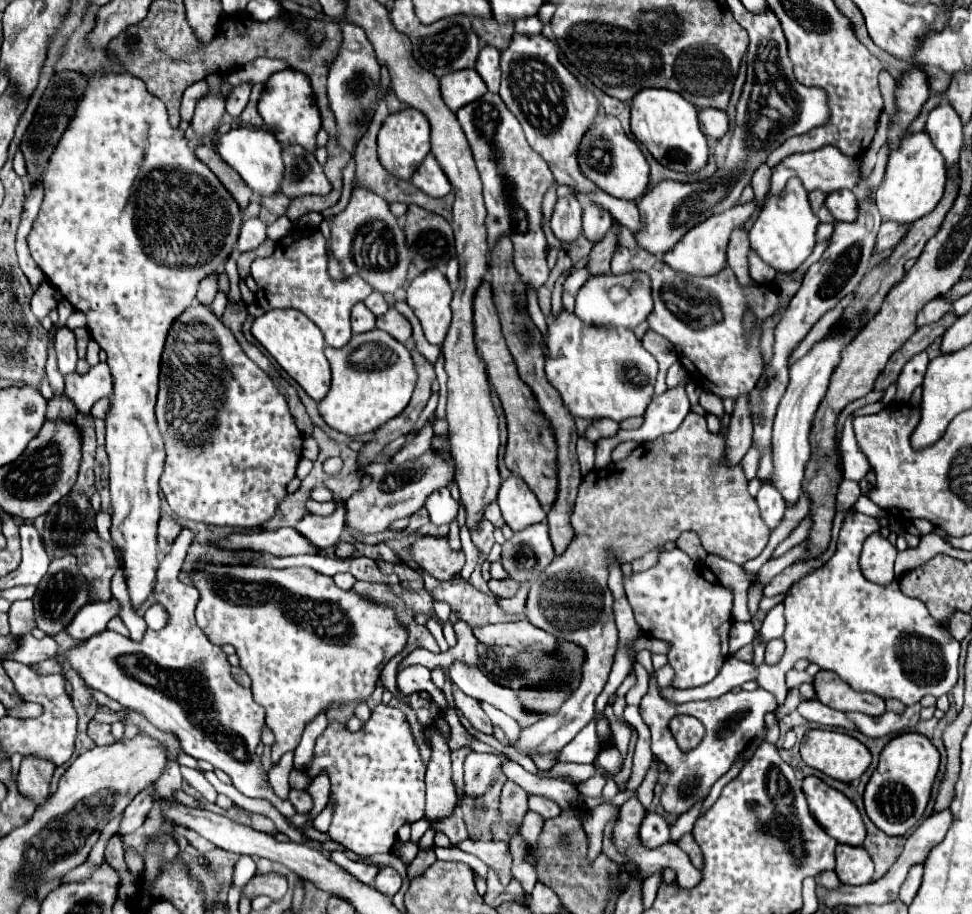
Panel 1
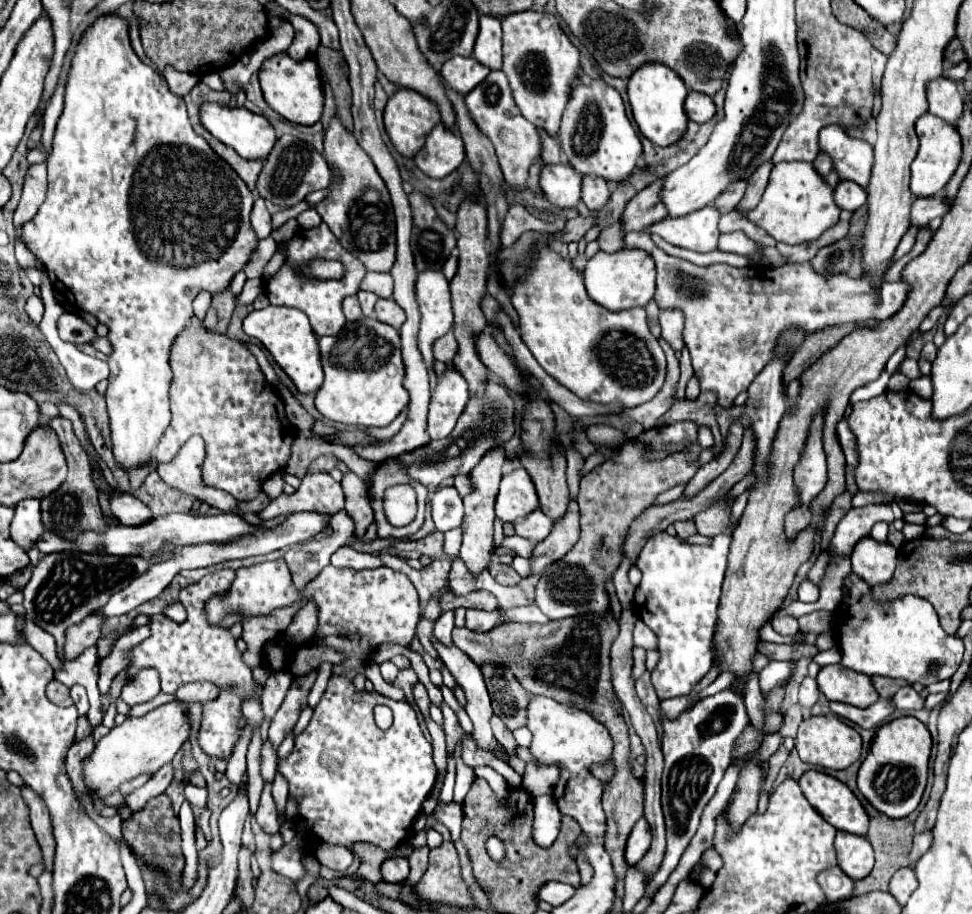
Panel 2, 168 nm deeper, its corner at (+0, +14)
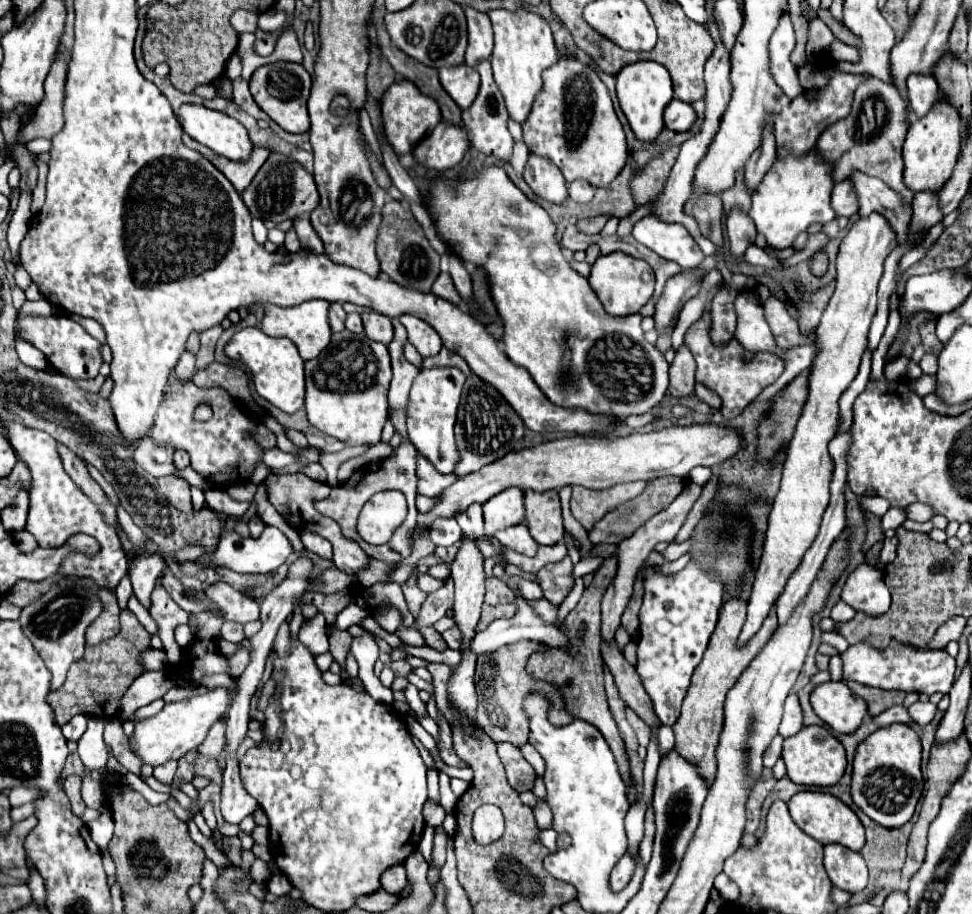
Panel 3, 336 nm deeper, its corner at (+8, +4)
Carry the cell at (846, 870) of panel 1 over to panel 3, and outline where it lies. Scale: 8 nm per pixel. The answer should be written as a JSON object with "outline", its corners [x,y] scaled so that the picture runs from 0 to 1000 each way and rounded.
{"outline":[[[866,925],[848,927],[848,949],[858,970],[883,977],[893,966],[893,949],[885,933],[874,931]]]}

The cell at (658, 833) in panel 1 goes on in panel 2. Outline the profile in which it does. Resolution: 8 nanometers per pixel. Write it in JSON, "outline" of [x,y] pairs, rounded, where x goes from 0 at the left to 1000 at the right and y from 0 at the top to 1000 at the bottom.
{"outline":[[[658,894],[646,916],[646,925],[644,925],[644,942],[646,946],[652,946],[656,944],[656,940],[665,933],[665,929],[669,927],[669,920],[671,920],[671,909],[669,909],[669,903],[663,894]]]}

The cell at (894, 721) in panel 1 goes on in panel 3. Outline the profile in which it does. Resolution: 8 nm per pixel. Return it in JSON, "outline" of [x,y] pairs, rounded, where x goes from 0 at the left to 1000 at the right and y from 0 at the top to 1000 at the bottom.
{"outline":[[[942,767],[942,769],[934,776],[936,784],[938,784],[947,795],[955,793],[955,791],[961,787],[963,778],[965,778],[965,774],[963,774],[961,769],[957,769],[957,767],[951,767],[951,769],[949,769],[949,767]]]}

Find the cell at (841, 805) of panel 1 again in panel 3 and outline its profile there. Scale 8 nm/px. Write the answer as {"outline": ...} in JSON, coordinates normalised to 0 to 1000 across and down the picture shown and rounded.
{"outline":[[[823,865],[811,876],[811,887],[813,887],[817,900],[827,911],[831,911],[840,920],[844,920],[846,925],[862,922],[862,925],[868,925],[877,931],[885,931],[891,922],[889,903],[885,900],[883,892],[872,881],[868,881],[864,874],[860,874],[858,870],[844,868],[844,865]]]}

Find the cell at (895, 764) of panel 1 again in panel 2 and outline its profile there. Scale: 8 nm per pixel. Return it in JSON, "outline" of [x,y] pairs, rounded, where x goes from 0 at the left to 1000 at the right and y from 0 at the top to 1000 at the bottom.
{"outline":[[[924,784],[909,791],[897,811],[893,828],[883,844],[883,863],[893,879],[914,894],[932,894],[949,876],[955,848],[955,830],[959,822],[957,800],[942,784]]]}

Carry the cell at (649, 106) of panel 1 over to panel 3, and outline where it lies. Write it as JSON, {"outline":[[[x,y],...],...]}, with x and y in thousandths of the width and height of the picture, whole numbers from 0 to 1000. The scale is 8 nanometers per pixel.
{"outline":[[[673,67],[648,69],[646,73],[640,73],[640,78],[634,82],[634,102],[636,102],[638,119],[642,121],[652,148],[658,154],[673,154],[683,141],[683,132],[681,132],[683,117],[693,108],[687,78]]]}

